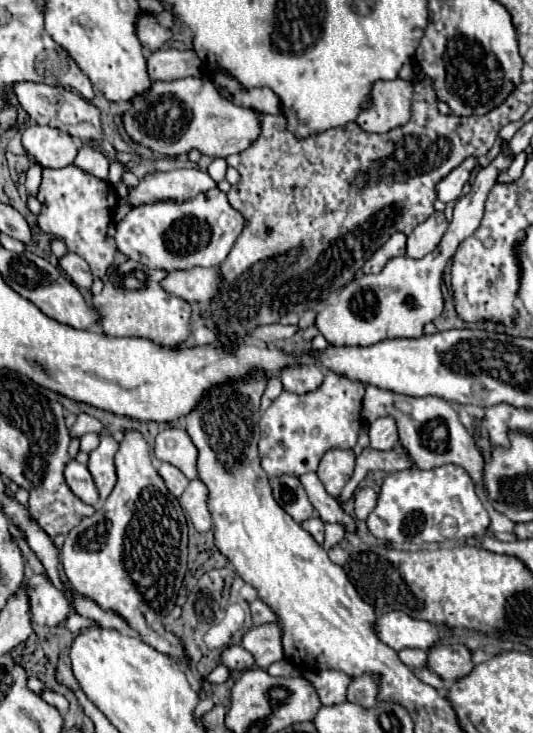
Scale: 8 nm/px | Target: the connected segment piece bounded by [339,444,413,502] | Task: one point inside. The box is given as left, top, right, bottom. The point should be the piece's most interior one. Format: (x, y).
(397, 458)

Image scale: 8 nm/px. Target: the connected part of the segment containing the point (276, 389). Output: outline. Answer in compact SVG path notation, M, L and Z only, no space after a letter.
M275 376L269 380L265 392L263 392L263 398L261 398L261 410L267 410L267 406L277 398L283 391L283 386L280 379Z

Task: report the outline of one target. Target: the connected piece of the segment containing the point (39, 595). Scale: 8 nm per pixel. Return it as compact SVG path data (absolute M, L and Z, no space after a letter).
M31 574L27 580L27 594L31 602L31 620L43 626L59 626L69 614L69 602L43 574Z

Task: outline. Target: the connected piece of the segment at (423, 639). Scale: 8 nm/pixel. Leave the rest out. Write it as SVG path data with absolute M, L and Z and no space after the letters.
M403 612L381 614L373 624L375 634L381 642L393 650L421 648L429 650L439 640L439 628L425 620L413 620Z

